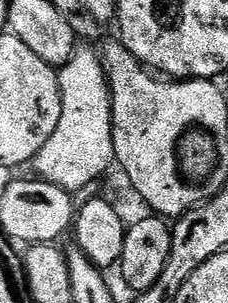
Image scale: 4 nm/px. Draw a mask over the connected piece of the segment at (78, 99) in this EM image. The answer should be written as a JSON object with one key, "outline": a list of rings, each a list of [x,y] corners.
{"outline":[[[82,48],[74,52],[67,64],[60,66],[61,118],[59,127],[43,143],[31,162],[32,171],[40,180],[49,181],[68,191],[85,189],[97,181],[114,164],[113,99],[109,80],[96,52]]]}

